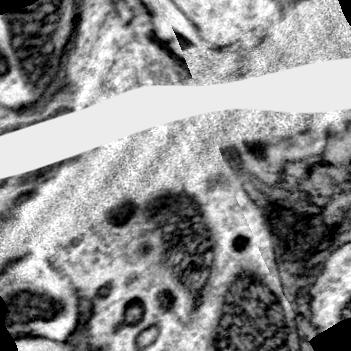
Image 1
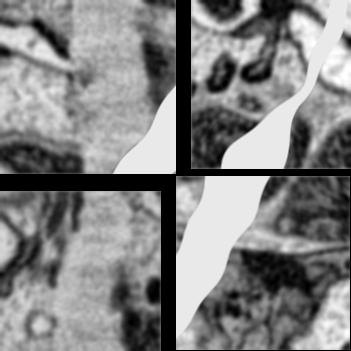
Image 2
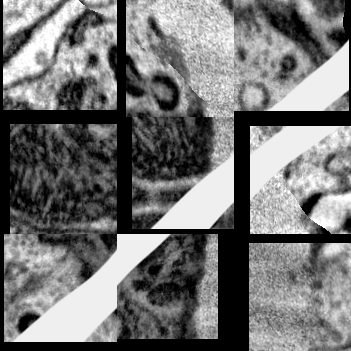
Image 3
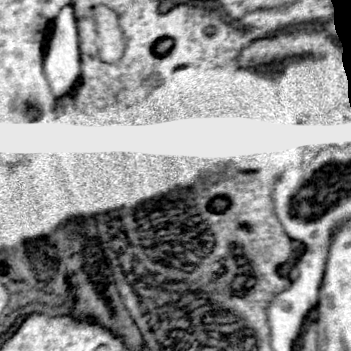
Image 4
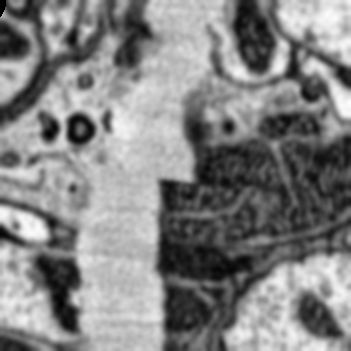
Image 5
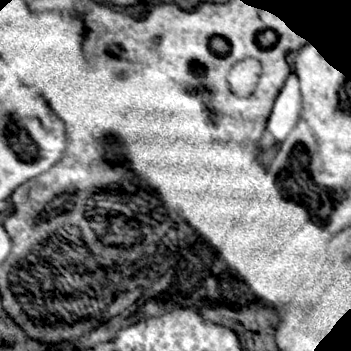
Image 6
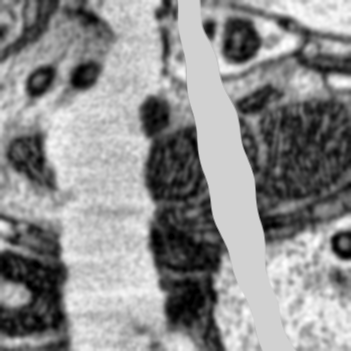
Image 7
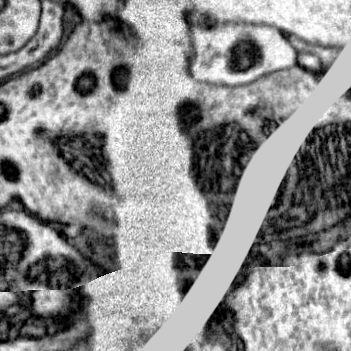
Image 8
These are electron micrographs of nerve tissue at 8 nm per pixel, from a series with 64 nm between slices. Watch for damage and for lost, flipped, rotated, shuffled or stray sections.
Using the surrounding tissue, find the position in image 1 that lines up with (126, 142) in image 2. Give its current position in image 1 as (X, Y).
(292, 55)

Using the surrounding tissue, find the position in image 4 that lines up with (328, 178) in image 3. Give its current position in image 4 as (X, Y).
(95, 62)

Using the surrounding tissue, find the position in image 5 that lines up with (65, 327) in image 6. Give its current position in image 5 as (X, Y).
(325, 211)

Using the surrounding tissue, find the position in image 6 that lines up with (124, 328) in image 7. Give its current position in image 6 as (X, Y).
(288, 269)

